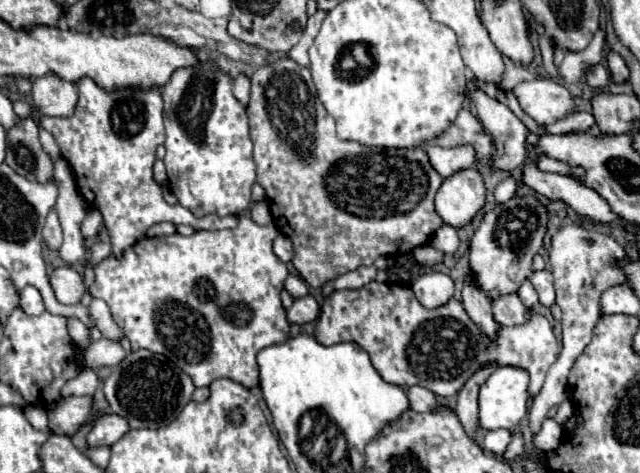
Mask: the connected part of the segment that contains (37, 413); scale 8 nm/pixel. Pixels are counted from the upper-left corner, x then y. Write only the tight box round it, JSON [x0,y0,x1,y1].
[25,406,49,432]

